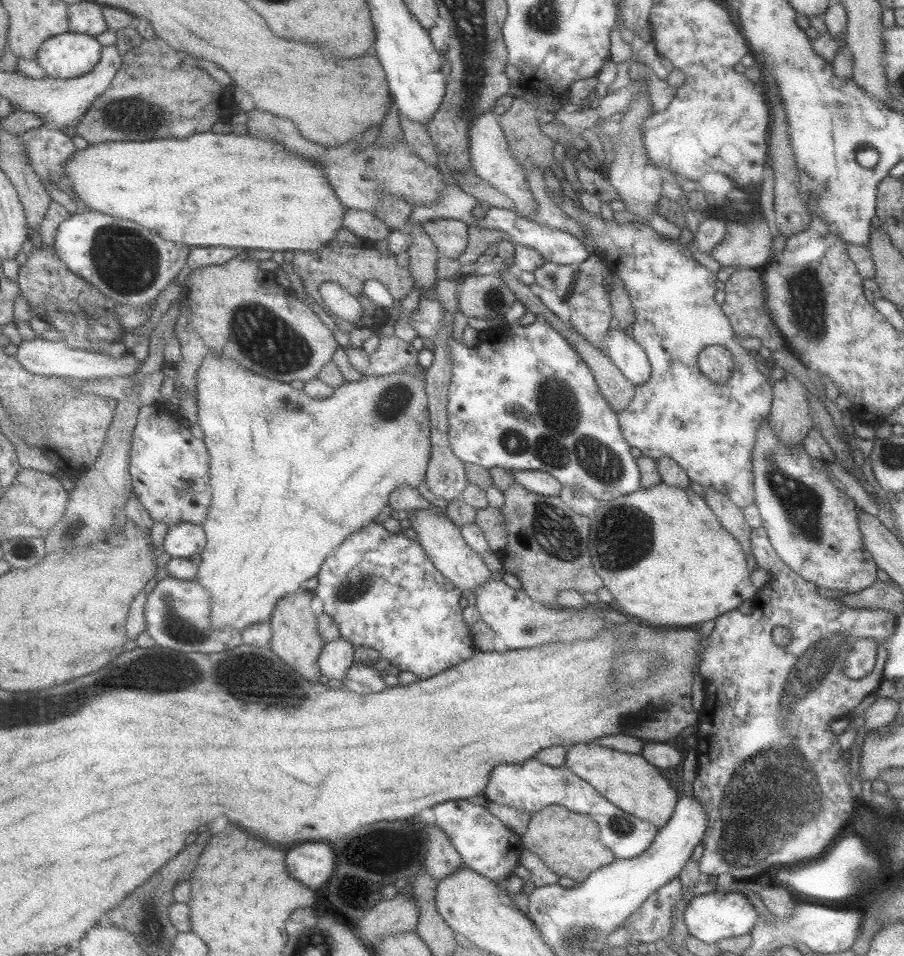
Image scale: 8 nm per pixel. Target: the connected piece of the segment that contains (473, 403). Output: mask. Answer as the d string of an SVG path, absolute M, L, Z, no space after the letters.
M539 318L531 324L527 324L527 326L521 326L521 324L516 322L511 323L511 326L507 324L507 330L501 330L501 328L497 330L496 326L493 326L493 339L490 342L479 341L471 348L467 348L465 344L453 340L451 333L449 348L451 348L451 356L453 357L453 379L451 380L452 388L449 409L449 442L451 442L453 453L463 460L464 463L478 464L486 469L493 468L494 466L503 467L512 472L515 470L543 471L556 478L559 484L582 486L591 493L591 496L596 501L600 502L610 501L640 489L640 472L636 465L636 459L629 452L630 447L623 439L618 425L618 415L608 407L597 388L589 368L555 328L551 328L549 324L546 324Z

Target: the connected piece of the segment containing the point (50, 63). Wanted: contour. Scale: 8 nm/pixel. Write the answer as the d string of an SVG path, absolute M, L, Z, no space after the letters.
M69 31L45 41L35 60L49 78L77 78L99 64L103 47L95 35Z

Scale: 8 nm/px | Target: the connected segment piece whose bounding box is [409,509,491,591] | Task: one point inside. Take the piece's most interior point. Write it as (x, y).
(443, 540)

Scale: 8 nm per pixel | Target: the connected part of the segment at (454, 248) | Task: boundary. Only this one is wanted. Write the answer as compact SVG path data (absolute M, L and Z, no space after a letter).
M436 218L422 223L441 256L459 258L468 243L468 225L462 220Z

